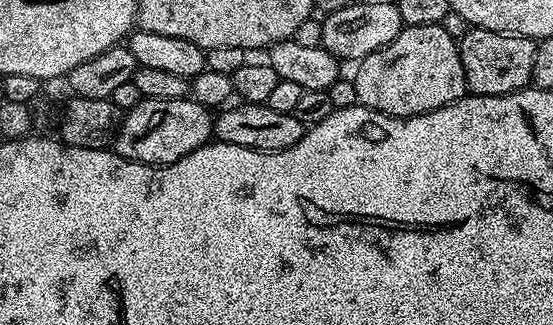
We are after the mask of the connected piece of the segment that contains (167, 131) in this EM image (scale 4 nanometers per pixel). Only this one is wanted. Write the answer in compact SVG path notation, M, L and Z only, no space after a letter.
M143 98L120 117L115 133L115 150L123 158L140 164L170 164L191 150L199 150L214 139L214 113L198 100L151 100Z

